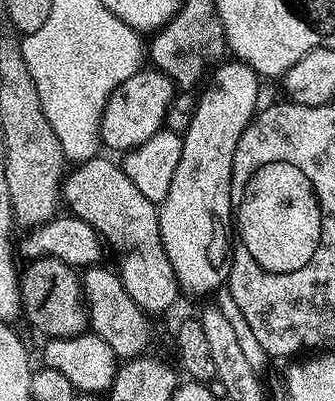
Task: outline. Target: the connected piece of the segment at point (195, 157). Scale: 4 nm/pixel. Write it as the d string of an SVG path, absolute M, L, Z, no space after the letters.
M229 60L222 63L213 73L213 78L209 90L198 100L193 107L191 124L185 129L181 139L183 144L183 153L179 155L179 165L175 167L175 176L171 176L171 188L167 188L167 196L161 203L157 215L159 216L159 232L163 240L163 248L167 252L167 260L171 260L171 268L177 277L177 285L182 291L189 294L209 294L222 289L226 285L229 277L229 263L231 261L231 250L229 254L229 238L231 242L231 223L233 220L233 205L231 204L231 176L233 175L233 161L235 160L235 148L237 142L243 136L243 132L248 128L250 122L255 117L255 109L258 107L257 96L259 94L259 76L251 69L250 66L236 60Z

